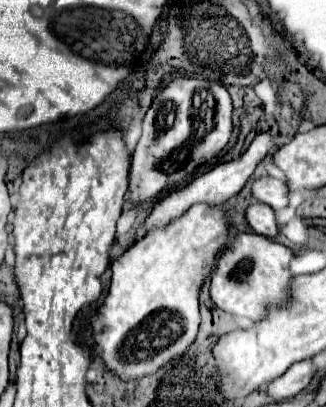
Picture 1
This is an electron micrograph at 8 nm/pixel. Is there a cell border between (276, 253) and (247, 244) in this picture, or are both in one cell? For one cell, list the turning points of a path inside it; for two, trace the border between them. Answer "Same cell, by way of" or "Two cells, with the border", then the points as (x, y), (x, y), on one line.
Same cell, by way of (261, 253)

